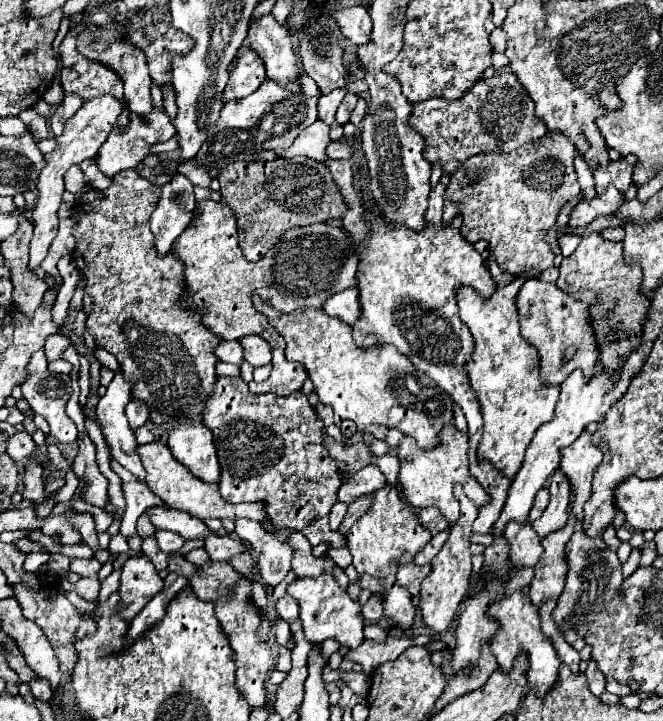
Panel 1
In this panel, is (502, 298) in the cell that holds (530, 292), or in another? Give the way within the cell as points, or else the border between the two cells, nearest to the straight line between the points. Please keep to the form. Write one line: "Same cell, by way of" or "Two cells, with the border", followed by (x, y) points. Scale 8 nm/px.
Two cells, with the border (537, 278), (531, 277), (520, 286), (519, 293), (516, 294), (515, 305), (521, 335), (529, 345), (535, 347), (536, 352), (539, 354), (539, 372)

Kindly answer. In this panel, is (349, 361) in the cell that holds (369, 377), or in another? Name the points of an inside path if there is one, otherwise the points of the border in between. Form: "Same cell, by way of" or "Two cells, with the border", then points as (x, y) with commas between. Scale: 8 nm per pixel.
Same cell, by way of (355, 376)

